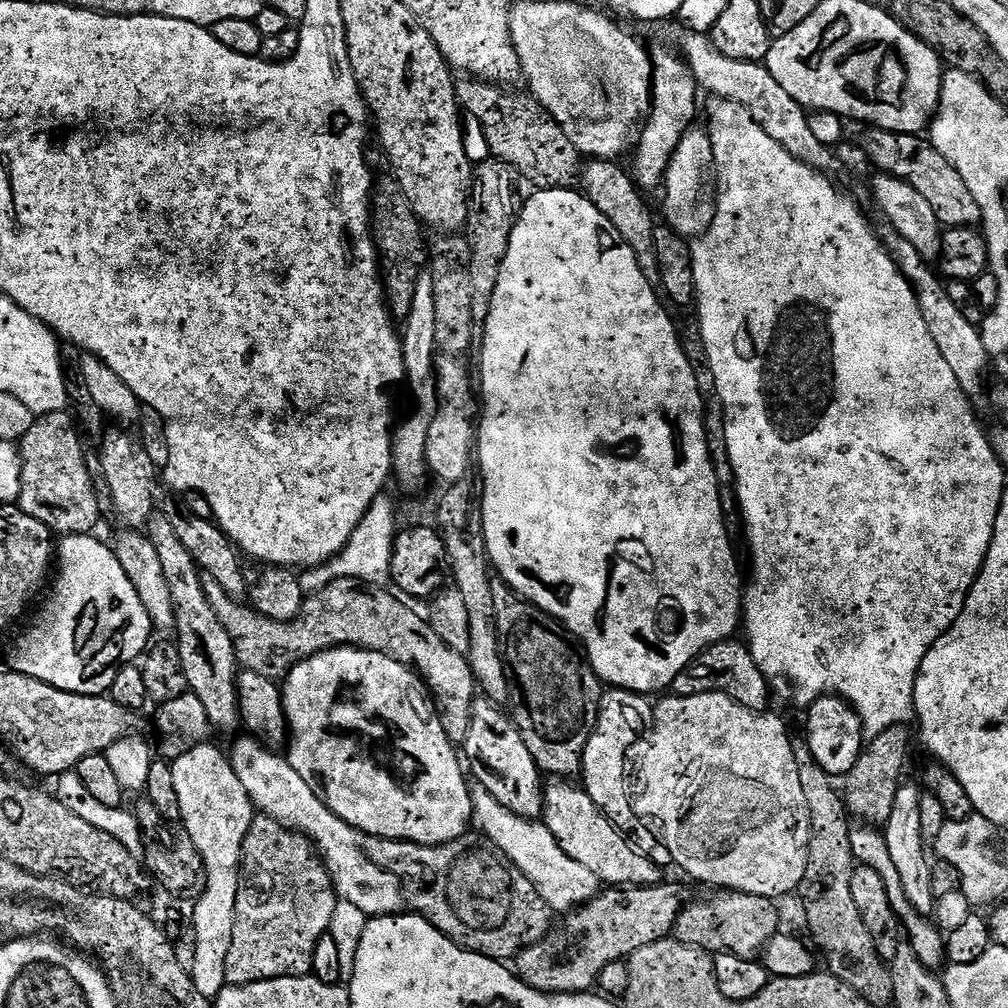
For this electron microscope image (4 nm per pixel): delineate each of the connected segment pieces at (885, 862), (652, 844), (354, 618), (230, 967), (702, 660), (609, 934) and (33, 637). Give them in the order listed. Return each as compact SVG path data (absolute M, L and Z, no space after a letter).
M856 826L851 829L851 852L853 859L862 865L870 866L872 870L877 871L885 883L886 894L889 895L890 906L898 914L901 927L905 932L908 943L918 956L918 960L927 968L936 970L939 965L945 961L944 945L946 943L943 931L927 916L922 916L910 904L906 898L906 892L902 886L901 875L898 868L894 865L894 858L890 855L887 837L878 831L875 827Z
M609 687L600 698L598 722L592 731L590 742L586 742L584 767L582 769L582 789L593 799L602 814L619 830L639 852L646 854L664 870L672 864L670 850L660 841L660 837L640 821L632 805L633 797L628 796L628 784L624 781L624 771L628 768L628 751L636 744L640 735L649 731L652 723L653 705L648 704L649 697L642 692L631 692L625 688Z
M200 571L200 581L211 609L230 634L237 665L245 671L280 682L306 657L331 648L355 646L371 652L384 652L396 661L413 665L433 696L446 736L457 746L466 742L474 701L478 696L476 678L467 655L447 646L438 634L434 634L427 619L407 608L399 595L391 596L383 587L371 587L361 580L342 577L330 582L320 592L309 595L293 620L271 620L228 596L209 571Z
M257 815L244 839L240 871L242 887L238 890L234 938L230 954L226 954L225 981L229 985L244 985L283 976L309 975L313 971L316 949L331 929L334 910L338 907L332 875L328 873L313 842L295 828L279 824L270 816Z
M736 638L723 640L695 656L690 662L690 666L686 666L686 670L682 670L682 674L678 674L678 678L674 678L671 691L677 696L721 692L750 710L765 711L769 707L769 682L762 674L762 670L758 670L758 662L754 662L747 643L740 641L739 644L738 641L739 639Z
M676 884L608 886L591 904L573 908L547 936L521 950L514 968L520 979L540 992L586 992L597 987L600 972L610 962L632 956L634 950L673 935L676 920L684 909L686 897Z
M85 534L82 536L65 535L63 539L61 539L64 540L61 544L59 541L58 568L60 564L60 573L57 574L56 585L52 588L52 592L56 596L49 598L48 605L44 608L44 620L34 621L32 629L17 642L16 649L12 652L12 664L10 664L11 671L21 672L30 678L38 678L38 682L46 682L58 690L66 690L70 694L82 694L83 696L105 695L115 680L116 672L113 670L139 661L141 657L145 655L146 649L153 639L151 636L154 636L154 629L150 622L150 614L146 614L146 606L142 606L142 598L138 598L138 590L134 590L134 582L130 582L130 578L126 578L126 570L122 570L122 562L118 562L115 551L113 551L109 545L107 548L102 541L95 540L94 537L95 535L92 534Z

